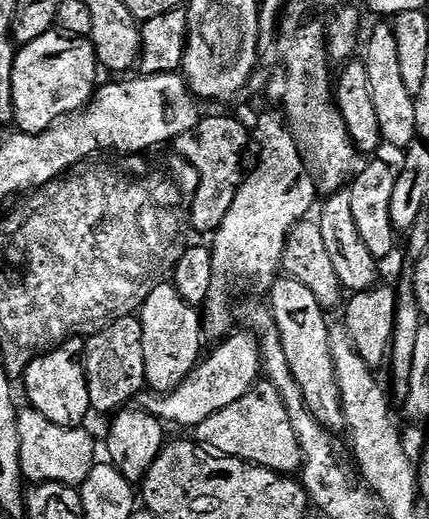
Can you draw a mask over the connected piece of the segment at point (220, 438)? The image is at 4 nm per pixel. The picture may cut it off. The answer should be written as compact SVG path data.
M267 382L256 383L238 402L226 406L226 410L218 410L218 414L210 414L206 422L195 428L194 440L221 456L233 456L281 474L299 473L304 462L283 396Z

